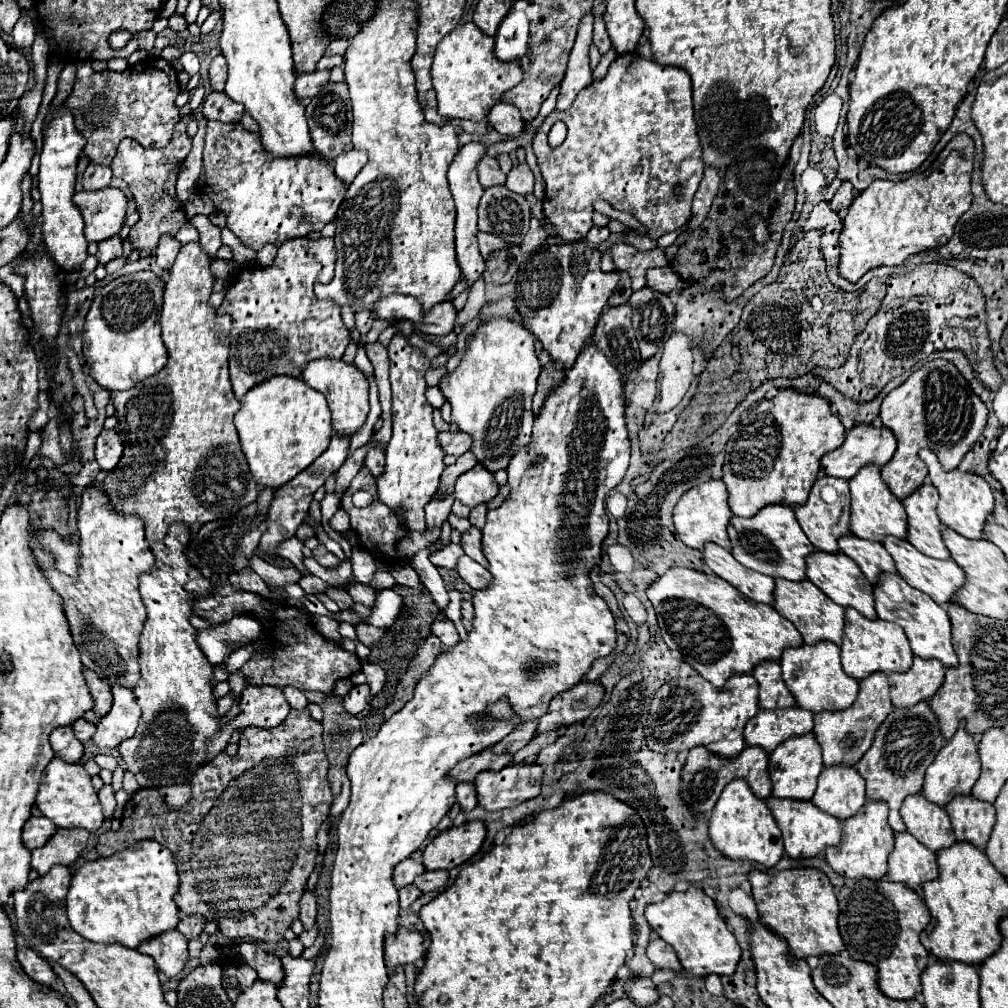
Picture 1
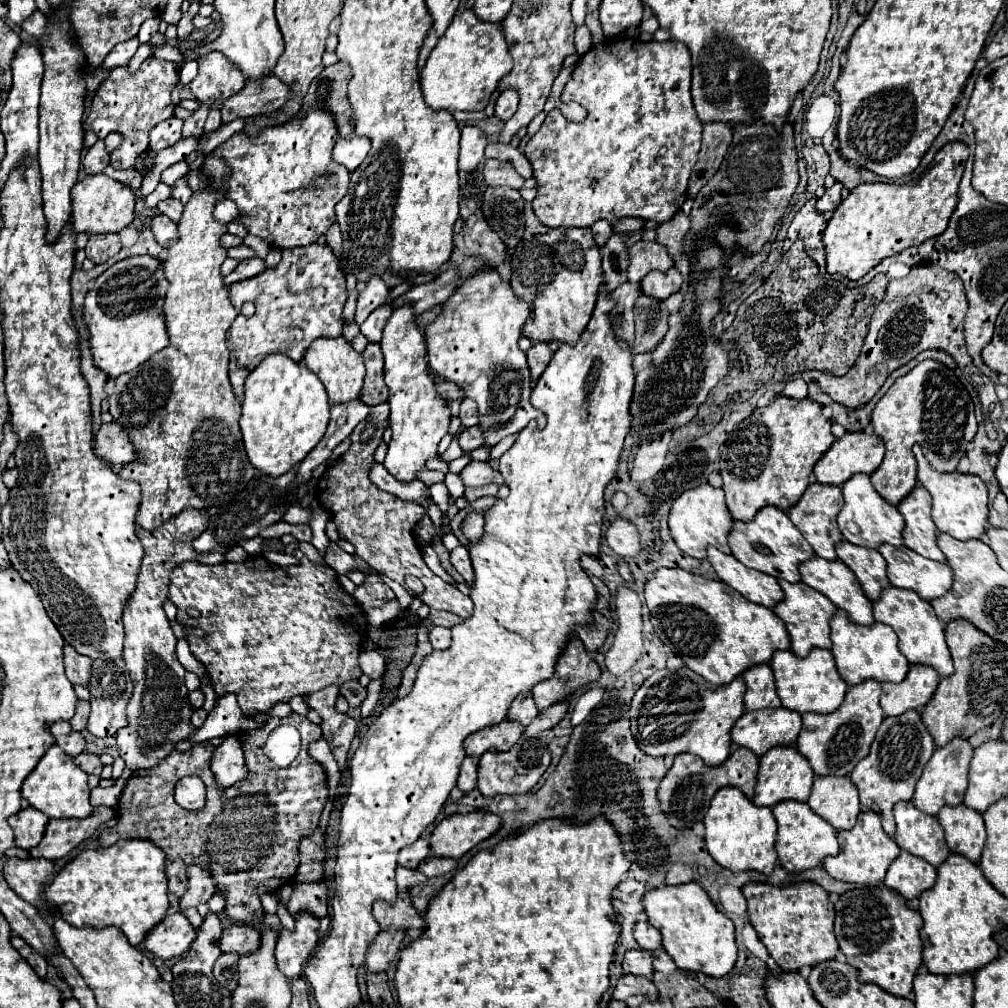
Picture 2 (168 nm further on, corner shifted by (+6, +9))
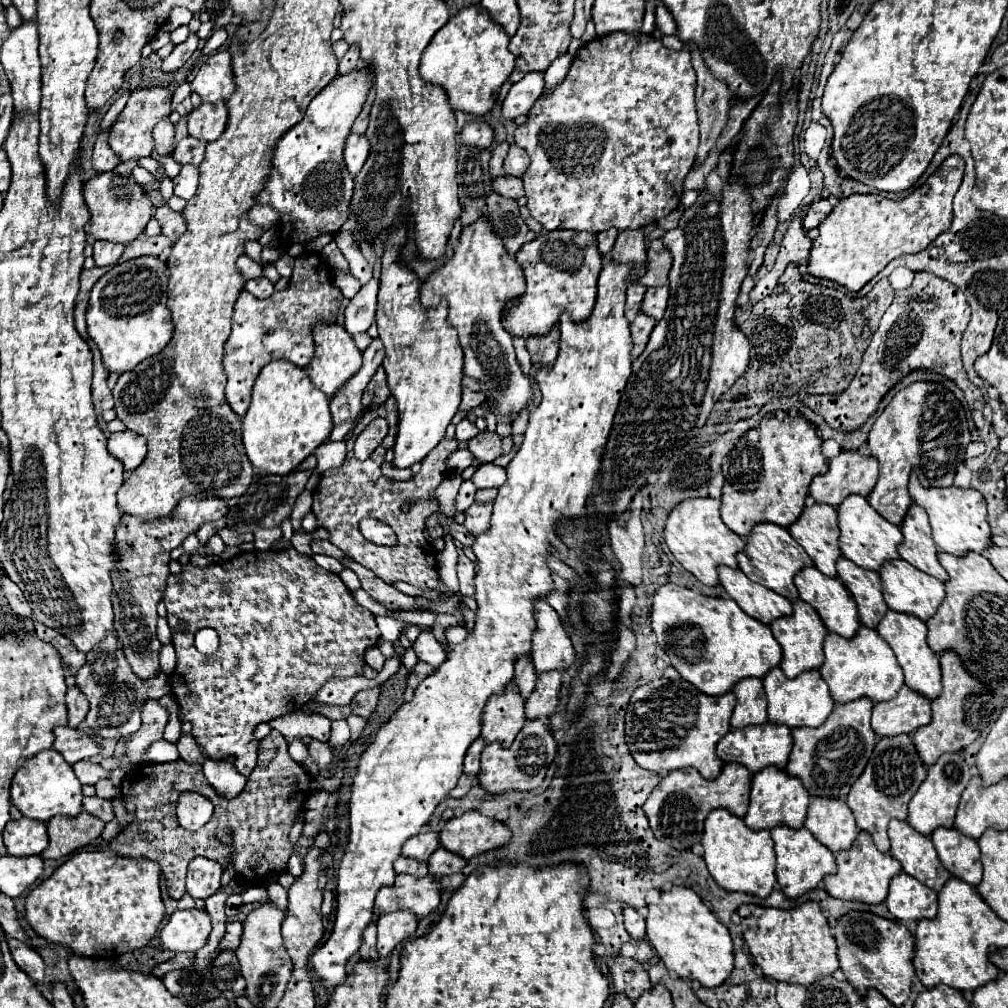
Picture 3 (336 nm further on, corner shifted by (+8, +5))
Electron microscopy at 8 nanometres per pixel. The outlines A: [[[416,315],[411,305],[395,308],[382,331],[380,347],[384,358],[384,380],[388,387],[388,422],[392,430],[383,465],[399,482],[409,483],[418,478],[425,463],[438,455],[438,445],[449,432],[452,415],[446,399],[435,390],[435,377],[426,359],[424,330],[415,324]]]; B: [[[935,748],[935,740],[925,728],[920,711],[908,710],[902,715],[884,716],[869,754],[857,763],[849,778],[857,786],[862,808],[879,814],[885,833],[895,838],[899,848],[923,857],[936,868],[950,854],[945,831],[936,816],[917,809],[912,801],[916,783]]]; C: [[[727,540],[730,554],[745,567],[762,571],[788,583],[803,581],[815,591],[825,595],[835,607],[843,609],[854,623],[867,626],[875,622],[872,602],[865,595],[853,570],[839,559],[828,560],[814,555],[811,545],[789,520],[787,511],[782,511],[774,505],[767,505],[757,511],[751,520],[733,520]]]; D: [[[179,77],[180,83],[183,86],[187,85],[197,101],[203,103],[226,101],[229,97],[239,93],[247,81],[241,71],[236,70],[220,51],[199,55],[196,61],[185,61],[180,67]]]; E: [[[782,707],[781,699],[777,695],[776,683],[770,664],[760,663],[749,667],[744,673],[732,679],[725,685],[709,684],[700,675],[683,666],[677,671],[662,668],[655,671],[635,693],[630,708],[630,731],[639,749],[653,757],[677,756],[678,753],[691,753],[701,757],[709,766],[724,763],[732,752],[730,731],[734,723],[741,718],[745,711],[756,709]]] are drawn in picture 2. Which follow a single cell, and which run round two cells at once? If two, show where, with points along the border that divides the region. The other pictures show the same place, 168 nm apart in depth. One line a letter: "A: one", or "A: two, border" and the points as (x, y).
A: one
B: two, border (911, 800), (899, 800), (892, 807), (891, 811), (895, 823), (894, 837)
C: two, border (814, 555), (803, 560), (797, 566), (801, 580)
D: two, border (197, 60), (197, 73), (188, 83), (188, 86)
E: two, border (740, 675), (746, 687), (743, 695), (743, 704), (746, 710)

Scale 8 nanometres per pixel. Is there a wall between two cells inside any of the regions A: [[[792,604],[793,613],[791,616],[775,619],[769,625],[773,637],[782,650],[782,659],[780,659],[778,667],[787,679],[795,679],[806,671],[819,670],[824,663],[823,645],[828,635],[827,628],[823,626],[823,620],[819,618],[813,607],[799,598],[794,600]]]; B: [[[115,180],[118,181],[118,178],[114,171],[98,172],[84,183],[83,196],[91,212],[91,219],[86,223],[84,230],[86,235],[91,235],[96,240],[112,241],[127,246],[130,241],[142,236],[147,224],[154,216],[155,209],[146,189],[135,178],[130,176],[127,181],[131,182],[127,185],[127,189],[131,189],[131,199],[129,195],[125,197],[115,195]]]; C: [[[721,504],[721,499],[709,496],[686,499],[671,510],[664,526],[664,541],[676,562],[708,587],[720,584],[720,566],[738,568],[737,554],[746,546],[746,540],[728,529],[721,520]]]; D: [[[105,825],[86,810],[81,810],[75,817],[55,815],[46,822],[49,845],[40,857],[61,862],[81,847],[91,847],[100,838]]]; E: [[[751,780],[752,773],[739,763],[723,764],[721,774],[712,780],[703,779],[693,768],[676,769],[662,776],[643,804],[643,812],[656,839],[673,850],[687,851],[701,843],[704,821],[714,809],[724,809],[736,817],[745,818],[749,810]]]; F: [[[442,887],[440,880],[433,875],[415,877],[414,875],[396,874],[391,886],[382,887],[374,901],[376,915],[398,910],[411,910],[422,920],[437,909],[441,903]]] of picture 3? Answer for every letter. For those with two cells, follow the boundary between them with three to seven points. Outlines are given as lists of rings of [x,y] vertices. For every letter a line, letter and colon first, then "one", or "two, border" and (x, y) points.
A: one
B: one
C: one
D: one
E: one
F: one

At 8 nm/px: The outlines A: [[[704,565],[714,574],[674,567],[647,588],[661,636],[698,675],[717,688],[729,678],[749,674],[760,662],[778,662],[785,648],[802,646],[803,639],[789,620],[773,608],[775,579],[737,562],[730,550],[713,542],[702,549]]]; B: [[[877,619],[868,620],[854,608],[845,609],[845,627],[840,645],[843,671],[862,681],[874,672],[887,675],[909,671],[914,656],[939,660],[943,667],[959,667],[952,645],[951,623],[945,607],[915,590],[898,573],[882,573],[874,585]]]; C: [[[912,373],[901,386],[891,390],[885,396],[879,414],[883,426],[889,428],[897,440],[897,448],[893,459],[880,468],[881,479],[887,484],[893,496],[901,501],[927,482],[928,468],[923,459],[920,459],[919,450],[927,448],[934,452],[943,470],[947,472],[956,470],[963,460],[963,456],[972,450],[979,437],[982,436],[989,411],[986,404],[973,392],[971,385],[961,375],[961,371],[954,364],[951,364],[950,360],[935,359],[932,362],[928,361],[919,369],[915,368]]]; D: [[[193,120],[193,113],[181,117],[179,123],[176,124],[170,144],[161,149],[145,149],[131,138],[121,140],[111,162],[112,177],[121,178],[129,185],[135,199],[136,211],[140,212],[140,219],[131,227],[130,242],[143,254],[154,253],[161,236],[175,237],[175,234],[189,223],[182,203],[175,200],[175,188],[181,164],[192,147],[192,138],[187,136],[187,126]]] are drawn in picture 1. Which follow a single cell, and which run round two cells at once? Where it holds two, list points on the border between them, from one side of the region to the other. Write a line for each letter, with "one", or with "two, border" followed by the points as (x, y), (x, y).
A: two, border (714, 574), (728, 581), (742, 595), (749, 599), (771, 605)
B: two, border (878, 618), (893, 622), (902, 629), (914, 655)
C: one
D: one

